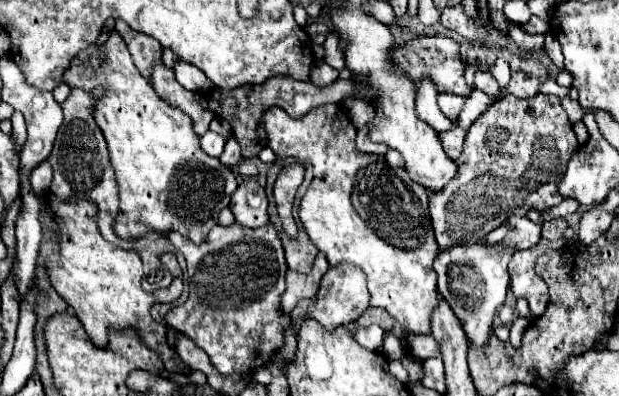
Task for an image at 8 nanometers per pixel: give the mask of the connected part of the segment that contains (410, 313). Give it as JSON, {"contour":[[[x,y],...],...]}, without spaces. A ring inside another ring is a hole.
{"contour":[[[337,104],[313,108],[301,118],[291,118],[281,108],[269,108],[263,114],[263,122],[269,148],[277,156],[293,156],[311,166],[313,180],[301,198],[299,218],[311,242],[325,252],[329,266],[339,266],[341,262],[359,266],[367,276],[371,306],[383,306],[397,320],[397,324],[411,334],[431,334],[431,314],[439,304],[439,292],[435,286],[437,278],[435,270],[431,270],[431,262],[435,260],[439,246],[427,208],[429,190],[411,182],[405,168],[391,168],[385,156],[359,152],[355,148],[355,126]]]}

